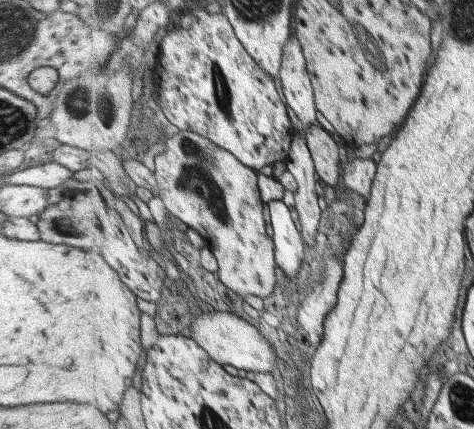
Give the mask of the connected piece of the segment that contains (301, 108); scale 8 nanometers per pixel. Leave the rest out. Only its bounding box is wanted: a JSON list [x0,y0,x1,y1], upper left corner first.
[281,34,318,129]

